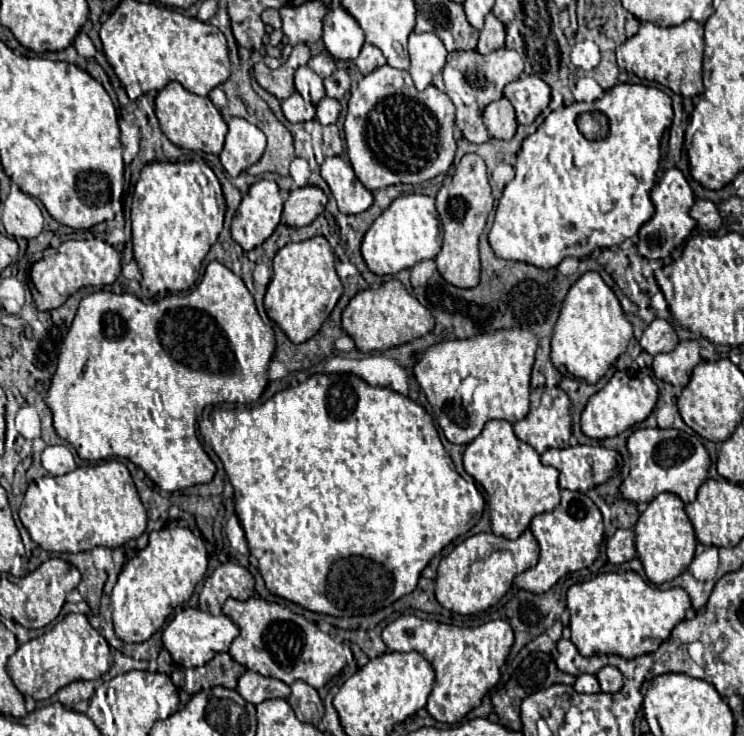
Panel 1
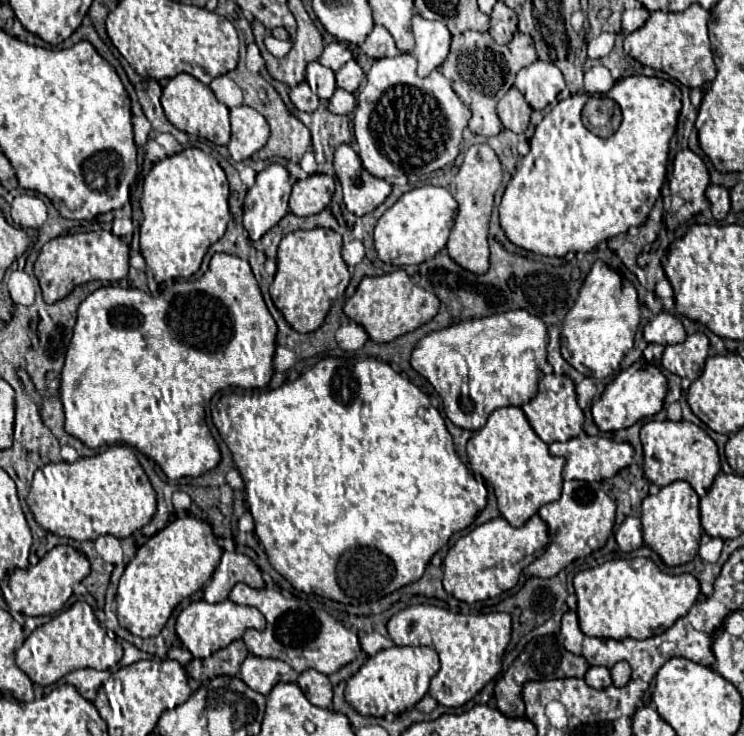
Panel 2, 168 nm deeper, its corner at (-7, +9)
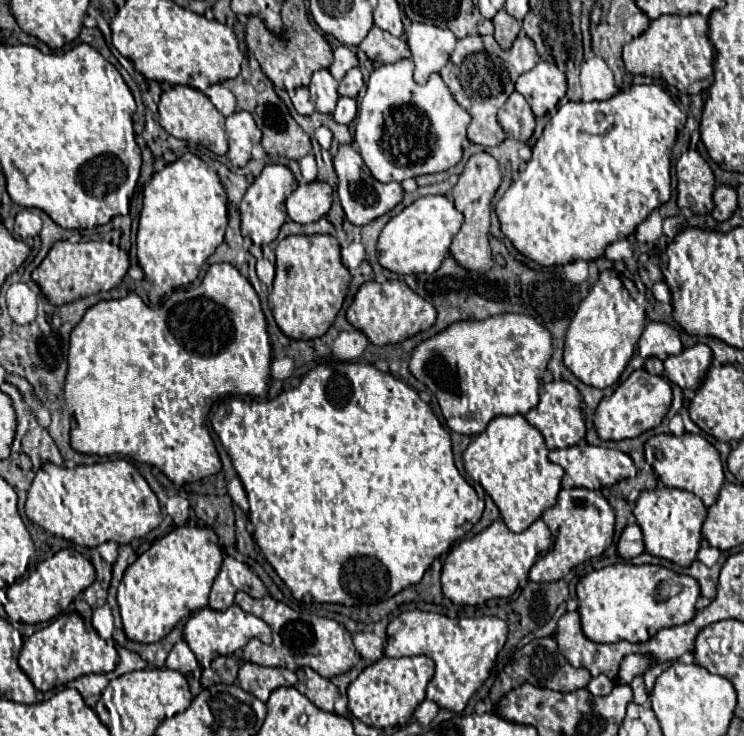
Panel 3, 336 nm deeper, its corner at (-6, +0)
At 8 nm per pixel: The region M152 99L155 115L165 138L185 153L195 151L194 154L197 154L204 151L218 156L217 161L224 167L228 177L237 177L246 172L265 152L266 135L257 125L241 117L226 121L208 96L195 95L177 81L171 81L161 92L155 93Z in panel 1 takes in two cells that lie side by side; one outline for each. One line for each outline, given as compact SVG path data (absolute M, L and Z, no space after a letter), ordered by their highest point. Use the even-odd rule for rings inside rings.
M171 81L161 92L155 93L152 99L161 131L169 142L185 153L195 151L194 154L197 154L204 151L213 156L220 155L228 132L228 122L208 96L195 95L181 83Z
M233 117L227 122L228 132L225 137L223 151L218 155L217 161L224 167L228 177L237 177L261 159L266 148L266 135L257 125L241 119L241 117Z

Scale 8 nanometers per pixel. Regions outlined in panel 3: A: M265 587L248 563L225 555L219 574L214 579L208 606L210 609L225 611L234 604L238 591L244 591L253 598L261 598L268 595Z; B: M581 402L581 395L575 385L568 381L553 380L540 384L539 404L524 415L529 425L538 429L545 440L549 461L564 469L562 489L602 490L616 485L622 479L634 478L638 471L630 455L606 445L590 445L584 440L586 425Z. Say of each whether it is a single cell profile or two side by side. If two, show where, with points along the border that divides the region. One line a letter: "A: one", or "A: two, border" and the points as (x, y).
A: one
B: two, border (583, 440), (565, 448), (552, 448), (549, 450)

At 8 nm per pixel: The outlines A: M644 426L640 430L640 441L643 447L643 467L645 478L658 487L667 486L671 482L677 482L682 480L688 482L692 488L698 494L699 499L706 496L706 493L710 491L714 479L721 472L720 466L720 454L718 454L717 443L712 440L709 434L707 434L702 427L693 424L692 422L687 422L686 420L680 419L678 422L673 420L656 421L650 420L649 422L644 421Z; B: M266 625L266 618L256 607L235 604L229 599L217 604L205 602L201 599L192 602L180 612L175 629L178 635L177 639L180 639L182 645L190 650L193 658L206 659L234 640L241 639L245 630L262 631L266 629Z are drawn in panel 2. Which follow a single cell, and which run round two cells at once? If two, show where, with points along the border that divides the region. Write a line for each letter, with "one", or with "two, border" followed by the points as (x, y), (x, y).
A: one
B: one

